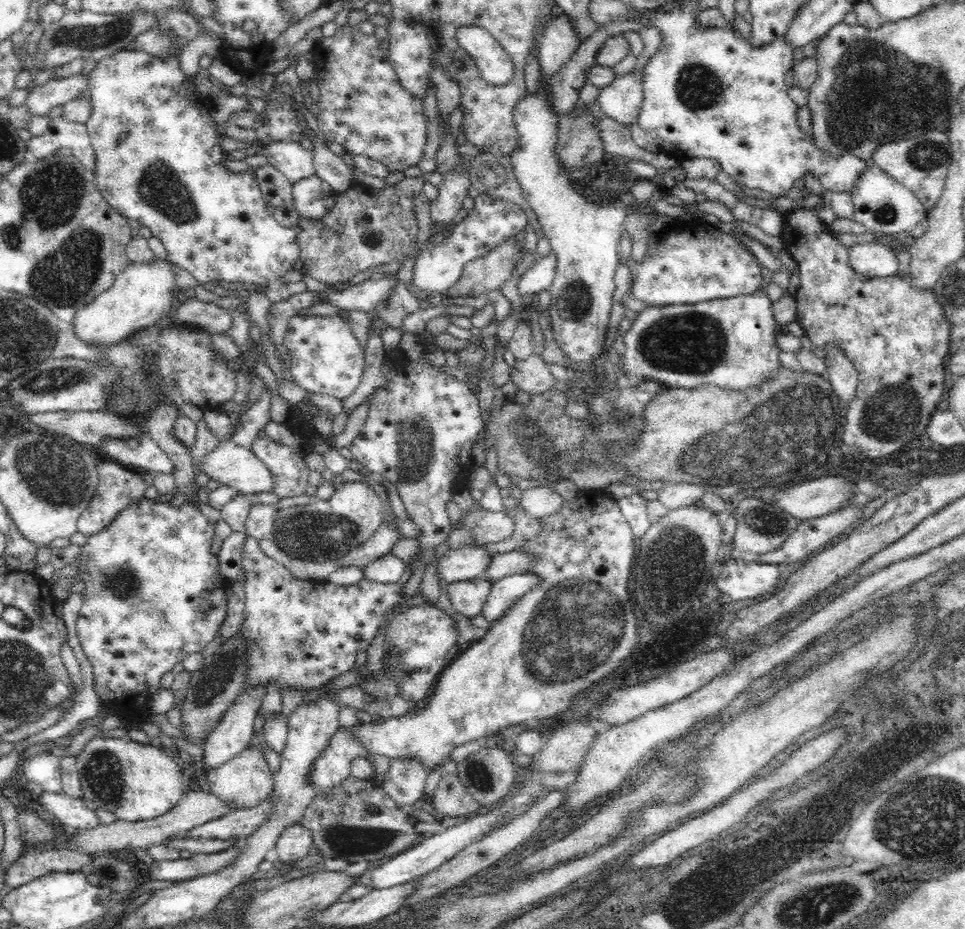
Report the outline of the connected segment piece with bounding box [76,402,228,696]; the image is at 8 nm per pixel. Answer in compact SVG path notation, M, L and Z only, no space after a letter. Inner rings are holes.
M162 402L158 404L156 408L152 408L148 414L146 414L146 427L149 435L158 443L158 446L168 455L170 461L175 465L174 471L171 473L175 477L175 483L179 494L188 497L188 501L184 502L181 506L172 506L167 500L163 499L154 501L154 499L140 499L129 504L123 511L120 511L116 518L100 532L93 535L88 535L87 543L81 547L81 555L78 558L78 562L82 564L79 572L82 572L84 584L86 588L83 590L83 604L76 622L77 636L81 644L81 648L85 657L89 660L93 668L93 680L104 680L108 690L111 690L116 696L128 696L128 694L142 694L142 696L150 696L150 694L156 694L156 691L160 689L160 678L168 670L172 670L172 667L178 662L182 662L186 656L192 654L192 652L204 651L204 648L212 642L220 624L224 622L227 616L227 604L228 599L224 595L222 588L228 585L228 580L220 574L218 557L210 552L210 546L212 546L212 540L214 538L214 526L210 524L210 520L201 511L201 505L198 502L198 487L195 483L196 472L194 471L192 457L186 445L182 445L176 435L172 433L172 422L179 416L179 412L173 404L169 402Z

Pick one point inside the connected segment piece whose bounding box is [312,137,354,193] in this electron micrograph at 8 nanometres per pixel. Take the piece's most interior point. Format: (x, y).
(333, 169)

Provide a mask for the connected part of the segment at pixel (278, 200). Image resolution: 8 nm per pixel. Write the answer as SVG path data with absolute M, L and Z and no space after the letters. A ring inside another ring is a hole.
M270 163L252 169L250 174L256 177L267 211L278 224L288 227L298 225L298 211L292 205L293 183Z

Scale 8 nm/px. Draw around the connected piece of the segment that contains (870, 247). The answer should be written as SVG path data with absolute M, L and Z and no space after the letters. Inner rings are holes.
M889 240L854 243L848 247L849 263L854 272L868 278L894 276L898 272L895 246Z

